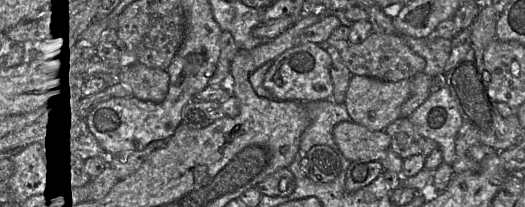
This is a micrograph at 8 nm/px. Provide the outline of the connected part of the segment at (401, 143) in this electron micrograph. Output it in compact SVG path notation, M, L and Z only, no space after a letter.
M399 117L385 131L391 138L390 149L402 159L423 153L426 139L418 133L408 117Z

